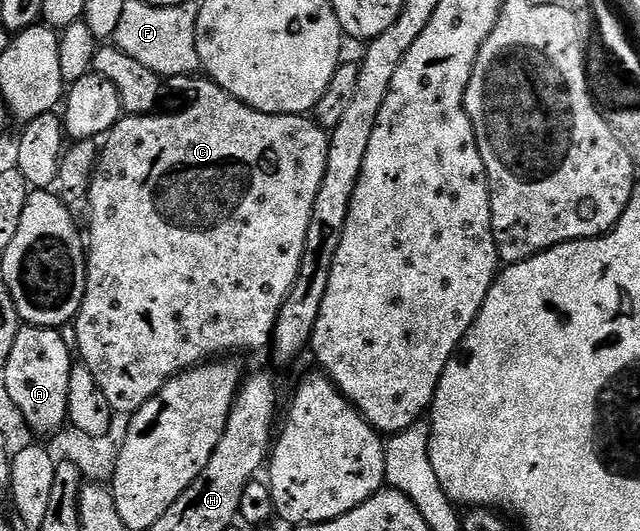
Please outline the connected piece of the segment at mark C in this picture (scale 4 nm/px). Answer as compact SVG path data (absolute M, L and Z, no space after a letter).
M191 75L189 77L175 77L172 85L178 89L190 89L190 97L194 102L187 109L182 109L179 113L155 112L149 116L123 116L110 128L109 133L105 134L104 140L100 145L100 156L97 158L97 165L90 181L90 191L88 204L90 203L90 237L88 233L88 252L86 255L86 290L82 306L78 316L72 322L74 329L73 340L76 342L76 353L80 356L81 364L88 367L92 379L104 391L104 399L108 399L110 408L115 414L133 415L148 399L152 399L163 389L163 387L173 379L178 373L183 373L185 369L192 369L195 365L209 362L211 359L221 358L223 355L234 355L237 349L262 349L271 344L274 335L274 324L280 315L280 307L284 307L284 299L288 291L292 291L292 283L296 283L296 275L300 271L300 259L304 259L304 239L308 239L308 222L312 219L312 203L316 203L316 191L320 191L320 183L324 179L324 167L328 163L328 147L330 146L330 135L327 130L320 128L317 122L309 116L293 113L292 115L276 115L275 113L261 113L255 109L250 109L244 103L240 103L232 95L228 95L219 87L216 82L207 79L202 75Z

